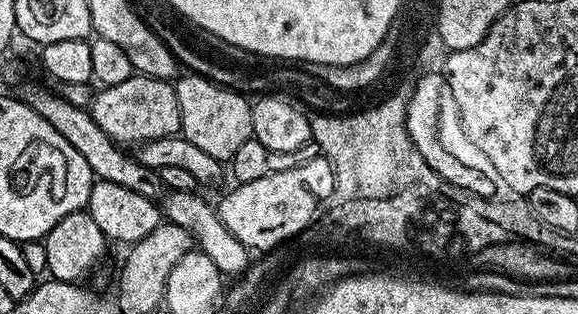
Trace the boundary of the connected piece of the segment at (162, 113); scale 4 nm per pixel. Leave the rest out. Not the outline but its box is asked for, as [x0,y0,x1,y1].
[90,73,181,148]

